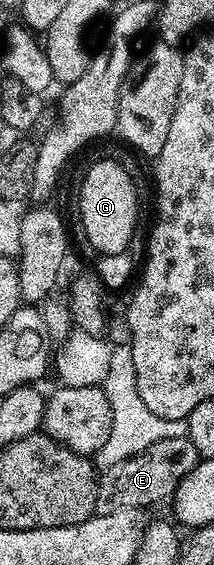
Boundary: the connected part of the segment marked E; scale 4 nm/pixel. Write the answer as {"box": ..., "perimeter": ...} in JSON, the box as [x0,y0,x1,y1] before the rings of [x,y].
{"box":[96,436,198,511],"perimeter":[[[187,436],[156,441],[138,455],[114,463],[99,474],[96,506],[115,511],[120,508],[148,507],[162,500],[165,502],[176,492],[181,479],[190,475],[190,471],[194,471],[197,460],[198,454],[194,443],[190,443]]]}

